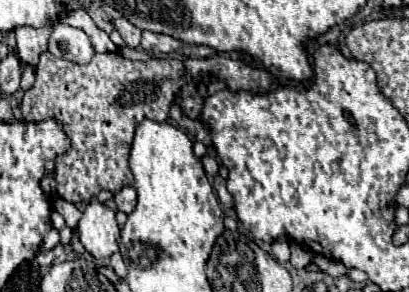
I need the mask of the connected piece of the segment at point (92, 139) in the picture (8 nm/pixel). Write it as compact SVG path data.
M44 52L36 66L36 82L26 90L20 110L26 122L56 120L70 140L70 150L56 156L56 192L66 202L78 204L96 198L102 190L116 194L132 184L128 168L130 146L136 122L154 118L164 122L174 94L190 80L196 82L212 72L228 84L232 92L252 90L266 92L274 86L274 78L266 70L252 68L240 60L218 54L208 60L148 60L132 62L118 52L96 54L90 64L74 64Z

